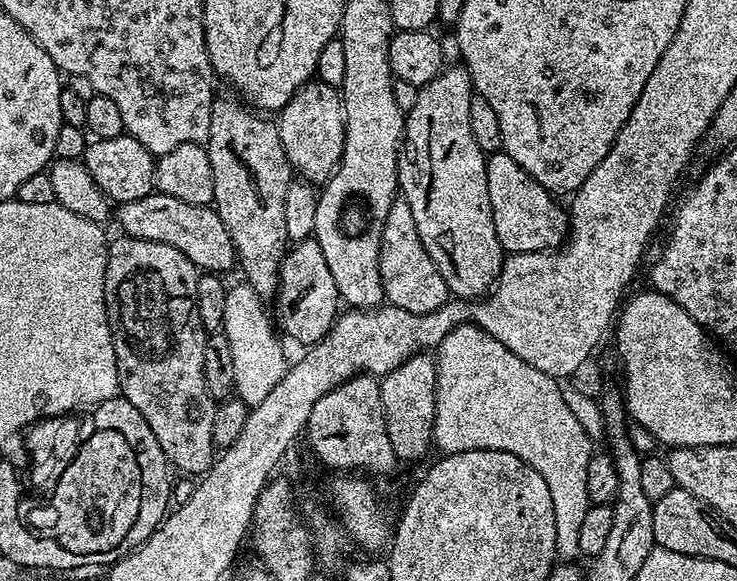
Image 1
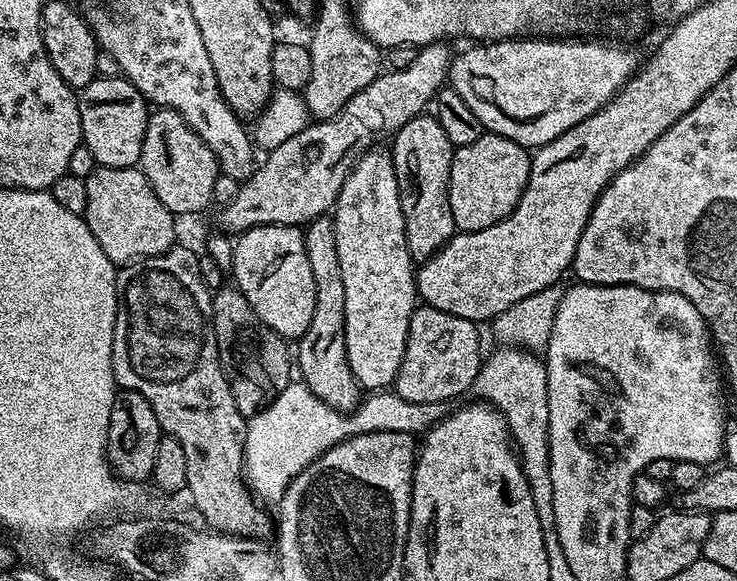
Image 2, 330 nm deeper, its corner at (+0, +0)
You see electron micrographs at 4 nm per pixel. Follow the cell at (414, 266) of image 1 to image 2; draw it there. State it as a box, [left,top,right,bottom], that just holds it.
[390,114,457,262]

